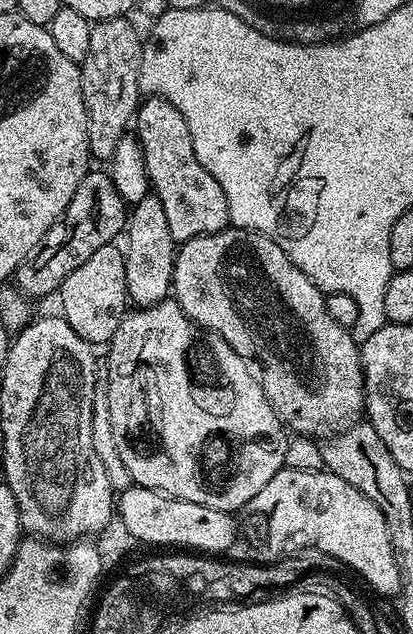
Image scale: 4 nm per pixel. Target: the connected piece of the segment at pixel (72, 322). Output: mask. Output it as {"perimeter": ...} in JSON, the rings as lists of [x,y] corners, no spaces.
{"perimeter":[[[120,244],[104,245],[87,259],[87,263],[79,263],[67,279],[63,279],[59,290],[61,297],[60,316],[89,345],[94,347],[108,346],[109,341],[119,331],[119,323],[127,312],[127,271],[125,255]]]}

